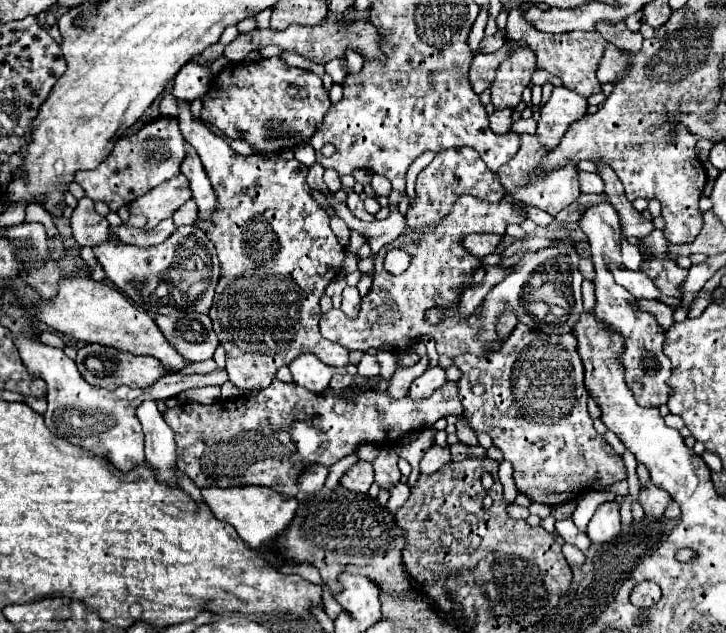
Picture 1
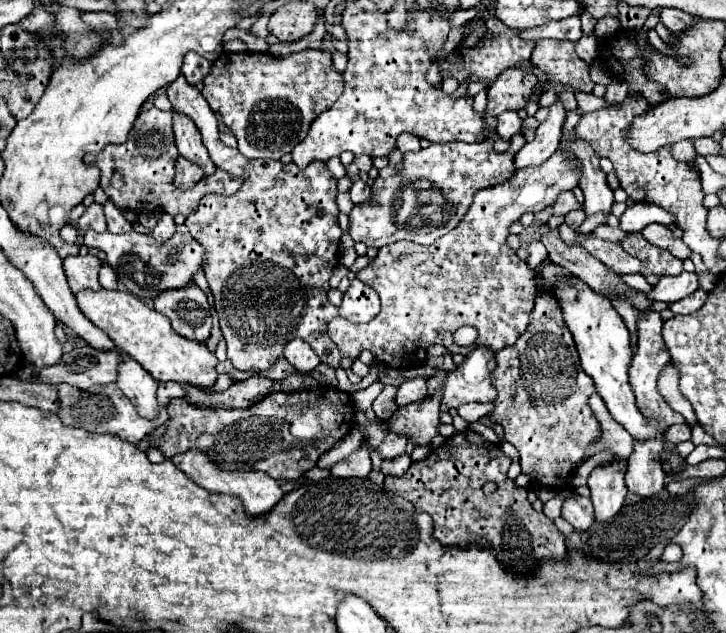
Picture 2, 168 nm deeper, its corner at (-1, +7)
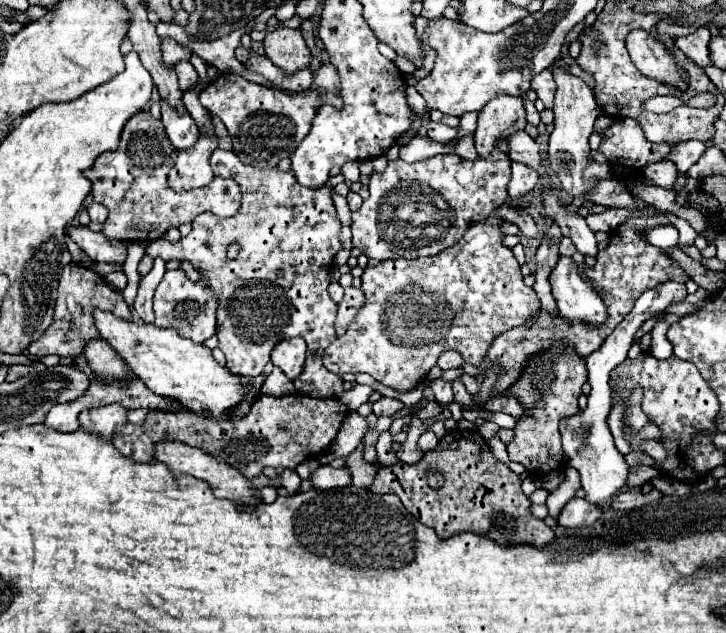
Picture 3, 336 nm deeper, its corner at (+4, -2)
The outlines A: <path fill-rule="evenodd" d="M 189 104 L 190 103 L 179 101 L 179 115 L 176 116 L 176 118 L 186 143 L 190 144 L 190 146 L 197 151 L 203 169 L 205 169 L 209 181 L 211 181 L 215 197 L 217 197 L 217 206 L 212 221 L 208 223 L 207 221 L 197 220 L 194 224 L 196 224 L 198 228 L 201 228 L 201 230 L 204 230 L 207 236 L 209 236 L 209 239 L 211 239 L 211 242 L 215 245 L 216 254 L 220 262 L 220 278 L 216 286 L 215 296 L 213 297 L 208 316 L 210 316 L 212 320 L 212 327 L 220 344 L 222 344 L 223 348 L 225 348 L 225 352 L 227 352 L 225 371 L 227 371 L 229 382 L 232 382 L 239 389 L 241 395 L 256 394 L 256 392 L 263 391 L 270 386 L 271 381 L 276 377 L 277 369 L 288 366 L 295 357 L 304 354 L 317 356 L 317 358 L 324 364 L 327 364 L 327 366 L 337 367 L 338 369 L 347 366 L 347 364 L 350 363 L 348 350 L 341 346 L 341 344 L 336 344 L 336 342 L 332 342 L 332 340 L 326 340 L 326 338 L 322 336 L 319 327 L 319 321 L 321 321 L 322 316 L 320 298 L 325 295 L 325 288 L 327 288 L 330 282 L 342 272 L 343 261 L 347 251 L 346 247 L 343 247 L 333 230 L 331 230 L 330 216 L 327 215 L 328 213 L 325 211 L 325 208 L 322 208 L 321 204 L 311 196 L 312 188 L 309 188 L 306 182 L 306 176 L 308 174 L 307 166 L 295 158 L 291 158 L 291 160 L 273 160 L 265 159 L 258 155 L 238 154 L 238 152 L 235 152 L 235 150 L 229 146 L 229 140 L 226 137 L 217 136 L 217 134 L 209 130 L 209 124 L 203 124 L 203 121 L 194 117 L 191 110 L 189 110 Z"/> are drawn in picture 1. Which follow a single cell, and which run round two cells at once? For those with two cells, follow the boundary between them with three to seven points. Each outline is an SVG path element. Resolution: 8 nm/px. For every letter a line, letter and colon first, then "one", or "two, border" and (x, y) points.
A: one

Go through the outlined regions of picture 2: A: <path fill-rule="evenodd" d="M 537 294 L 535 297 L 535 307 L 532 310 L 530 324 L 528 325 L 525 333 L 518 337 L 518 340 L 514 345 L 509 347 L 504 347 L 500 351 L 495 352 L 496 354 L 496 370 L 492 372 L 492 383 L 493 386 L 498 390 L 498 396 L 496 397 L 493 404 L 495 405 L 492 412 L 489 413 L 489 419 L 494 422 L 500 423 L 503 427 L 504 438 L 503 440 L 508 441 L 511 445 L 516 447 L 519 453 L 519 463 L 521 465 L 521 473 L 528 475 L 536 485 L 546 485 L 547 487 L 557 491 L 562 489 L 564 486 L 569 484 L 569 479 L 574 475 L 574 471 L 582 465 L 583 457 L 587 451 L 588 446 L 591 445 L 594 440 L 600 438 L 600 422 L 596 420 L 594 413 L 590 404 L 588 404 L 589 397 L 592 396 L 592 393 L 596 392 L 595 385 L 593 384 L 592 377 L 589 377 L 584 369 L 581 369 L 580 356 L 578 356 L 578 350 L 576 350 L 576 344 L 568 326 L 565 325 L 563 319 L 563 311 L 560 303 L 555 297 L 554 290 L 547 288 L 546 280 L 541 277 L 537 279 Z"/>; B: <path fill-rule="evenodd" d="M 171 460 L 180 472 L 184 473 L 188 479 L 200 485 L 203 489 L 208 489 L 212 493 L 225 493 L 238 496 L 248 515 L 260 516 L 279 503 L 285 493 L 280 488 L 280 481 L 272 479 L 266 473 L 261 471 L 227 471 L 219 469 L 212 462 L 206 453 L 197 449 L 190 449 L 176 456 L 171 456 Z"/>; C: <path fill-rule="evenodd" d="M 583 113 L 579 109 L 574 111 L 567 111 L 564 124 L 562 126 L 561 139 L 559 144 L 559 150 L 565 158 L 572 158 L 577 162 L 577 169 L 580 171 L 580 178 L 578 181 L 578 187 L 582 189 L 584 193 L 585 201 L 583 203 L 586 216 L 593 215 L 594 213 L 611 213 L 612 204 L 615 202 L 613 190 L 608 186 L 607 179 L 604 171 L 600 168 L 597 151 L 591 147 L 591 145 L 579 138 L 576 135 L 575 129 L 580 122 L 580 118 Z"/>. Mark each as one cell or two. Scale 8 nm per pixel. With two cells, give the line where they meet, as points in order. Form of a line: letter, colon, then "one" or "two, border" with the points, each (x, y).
A: one
B: one
C: one

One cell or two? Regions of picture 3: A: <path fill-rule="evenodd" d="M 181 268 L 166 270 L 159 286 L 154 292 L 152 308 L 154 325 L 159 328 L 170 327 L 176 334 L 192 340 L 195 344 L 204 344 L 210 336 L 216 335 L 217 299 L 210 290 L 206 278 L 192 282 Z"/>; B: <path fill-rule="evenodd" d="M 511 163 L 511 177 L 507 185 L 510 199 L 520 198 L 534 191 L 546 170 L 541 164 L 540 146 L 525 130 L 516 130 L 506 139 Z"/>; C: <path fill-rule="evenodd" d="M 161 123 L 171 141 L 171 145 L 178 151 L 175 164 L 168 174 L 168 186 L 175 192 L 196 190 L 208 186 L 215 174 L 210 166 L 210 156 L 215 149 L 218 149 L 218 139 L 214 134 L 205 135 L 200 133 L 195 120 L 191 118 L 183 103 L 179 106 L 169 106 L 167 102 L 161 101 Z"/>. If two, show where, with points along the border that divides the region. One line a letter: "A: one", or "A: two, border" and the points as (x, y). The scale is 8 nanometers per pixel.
A: one
B: two, border (512, 162), (520, 161), (527, 163), (541, 177)
C: two, border (200, 133), (190, 147), (178, 151)

